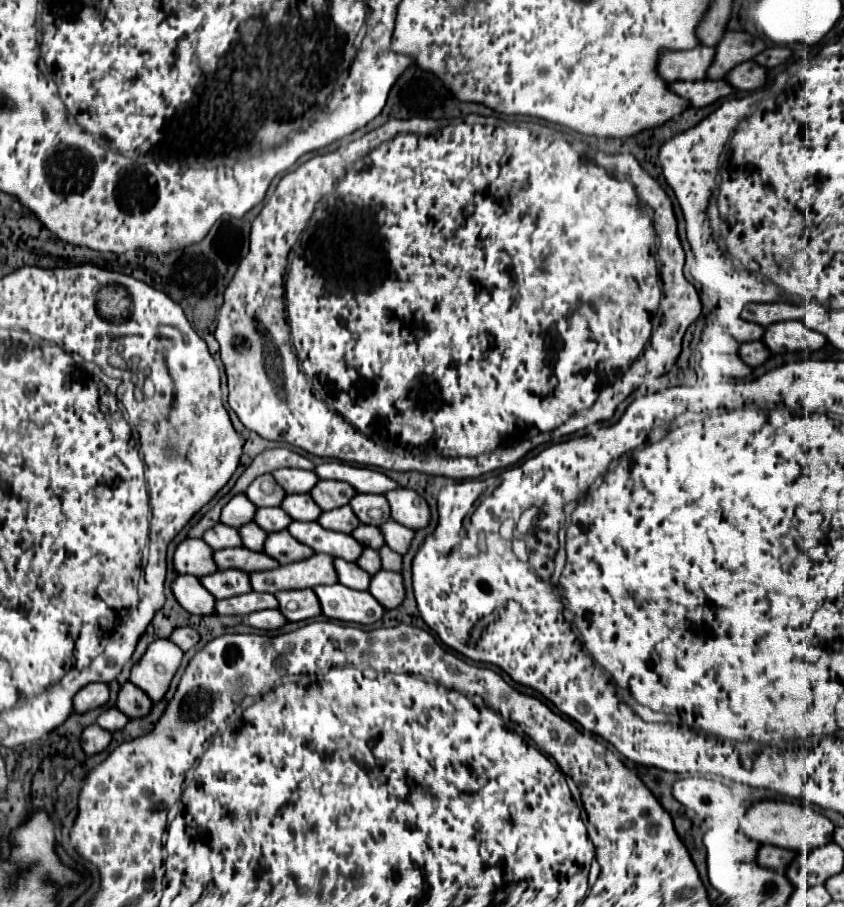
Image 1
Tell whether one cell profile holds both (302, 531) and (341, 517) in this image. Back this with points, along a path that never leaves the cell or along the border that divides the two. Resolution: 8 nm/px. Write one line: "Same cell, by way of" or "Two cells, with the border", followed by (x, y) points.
Two cells, with the border (317, 521), (318, 524), (322, 526), (322, 528), (327, 528), (328, 530), (333, 530), (344, 534), (351, 534)

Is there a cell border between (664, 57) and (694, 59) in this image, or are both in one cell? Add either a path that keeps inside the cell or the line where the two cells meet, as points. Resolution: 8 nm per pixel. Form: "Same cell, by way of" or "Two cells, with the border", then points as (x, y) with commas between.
Same cell, by way of (679, 61)

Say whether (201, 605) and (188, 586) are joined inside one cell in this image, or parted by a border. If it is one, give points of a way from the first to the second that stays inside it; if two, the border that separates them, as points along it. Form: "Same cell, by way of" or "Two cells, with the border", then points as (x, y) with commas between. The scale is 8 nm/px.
Same cell, by way of (196, 596)

